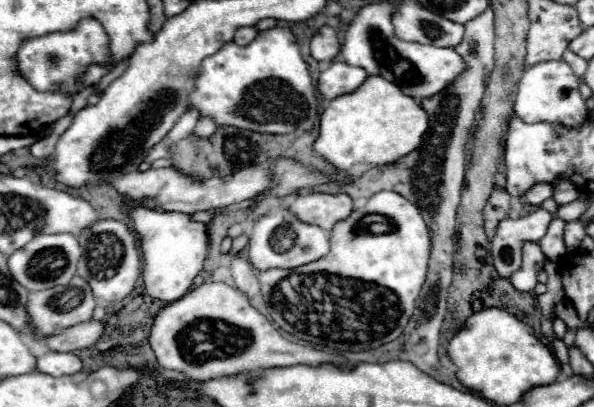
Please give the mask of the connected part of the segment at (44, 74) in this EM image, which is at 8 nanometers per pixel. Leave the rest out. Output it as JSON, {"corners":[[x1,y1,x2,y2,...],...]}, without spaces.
{"corners":[[84,18,74,30,52,32,40,38,26,38,18,48,20,74,38,92,64,92,74,96,76,84,82,84,82,76,90,64,106,64,110,58,108,34,96,18]]}

